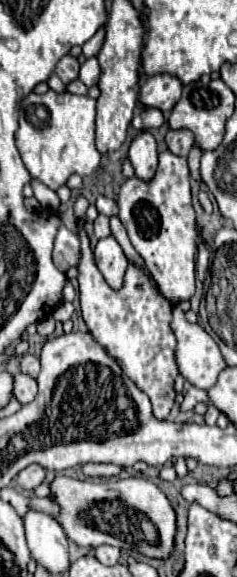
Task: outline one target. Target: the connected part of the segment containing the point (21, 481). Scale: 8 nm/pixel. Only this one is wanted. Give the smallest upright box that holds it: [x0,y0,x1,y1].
[16,464,46,490]

